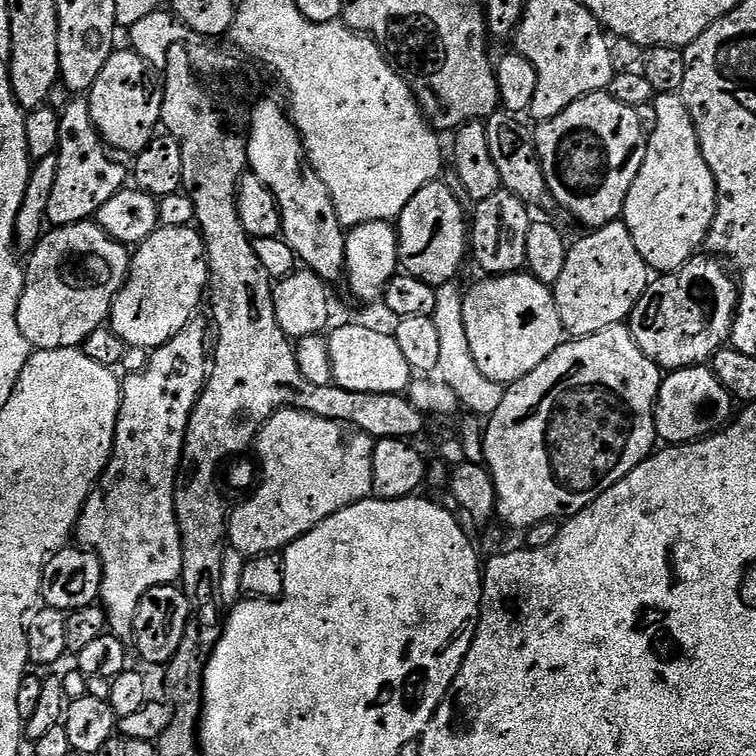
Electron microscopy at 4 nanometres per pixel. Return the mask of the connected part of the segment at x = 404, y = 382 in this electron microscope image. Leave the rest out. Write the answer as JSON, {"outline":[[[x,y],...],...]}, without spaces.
{"outline":[[[344,324],[341,328],[334,328],[327,333],[326,339],[336,388],[362,394],[407,393],[414,373],[391,331],[379,332],[378,329],[367,328],[364,324]]]}

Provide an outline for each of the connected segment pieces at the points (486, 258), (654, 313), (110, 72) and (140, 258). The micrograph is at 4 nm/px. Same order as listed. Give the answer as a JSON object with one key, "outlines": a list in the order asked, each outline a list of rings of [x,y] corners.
{"outlines":[[[[507,190],[490,194],[490,198],[475,205],[470,216],[470,252],[476,255],[484,271],[481,273],[488,276],[510,276],[519,273],[527,265],[526,238],[534,222],[533,217],[528,217],[528,212],[529,205]]],[[[697,254],[678,271],[657,275],[649,283],[642,298],[638,298],[632,315],[626,321],[628,329],[632,332],[634,342],[638,342],[638,350],[642,350],[642,354],[646,354],[646,358],[650,358],[650,362],[654,362],[665,373],[707,365],[712,355],[729,343],[740,290],[733,273],[723,266],[725,267],[719,259],[711,255]]],[[[131,50],[120,51],[113,51],[106,66],[102,66],[102,74],[98,74],[86,99],[90,106],[90,118],[109,149],[116,154],[135,154],[146,150],[149,142],[158,135],[164,89],[157,70],[139,54]]],[[[159,227],[150,238],[135,245],[131,253],[132,269],[128,272],[128,281],[114,298],[110,326],[118,338],[129,348],[155,350],[170,342],[197,315],[196,307],[200,299],[205,299],[208,291],[208,252],[204,249],[204,239],[195,227],[166,228]]]]}

